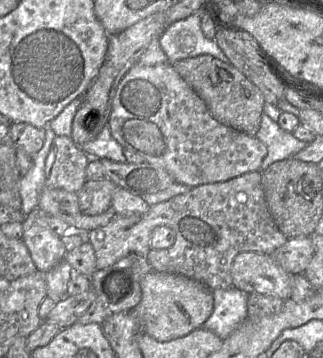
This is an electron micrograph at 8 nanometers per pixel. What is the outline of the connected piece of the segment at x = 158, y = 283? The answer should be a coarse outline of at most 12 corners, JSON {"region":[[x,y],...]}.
{"region":[[151,270],[134,307],[160,342],[203,327],[213,290]]}

